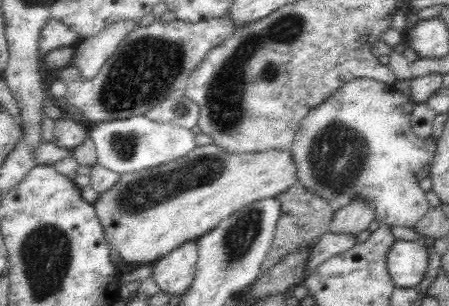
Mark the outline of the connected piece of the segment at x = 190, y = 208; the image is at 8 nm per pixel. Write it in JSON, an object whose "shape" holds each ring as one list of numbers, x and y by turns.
{"shape":[[210,142,194,147,184,156,170,162,121,174,112,188,98,196,93,207,106,244,118,252,124,265,133,268,158,261,188,240,198,240,232,213,258,200,275,198,295,182,295,164,288,150,266,150,260,154,228,154,224,148]]}

